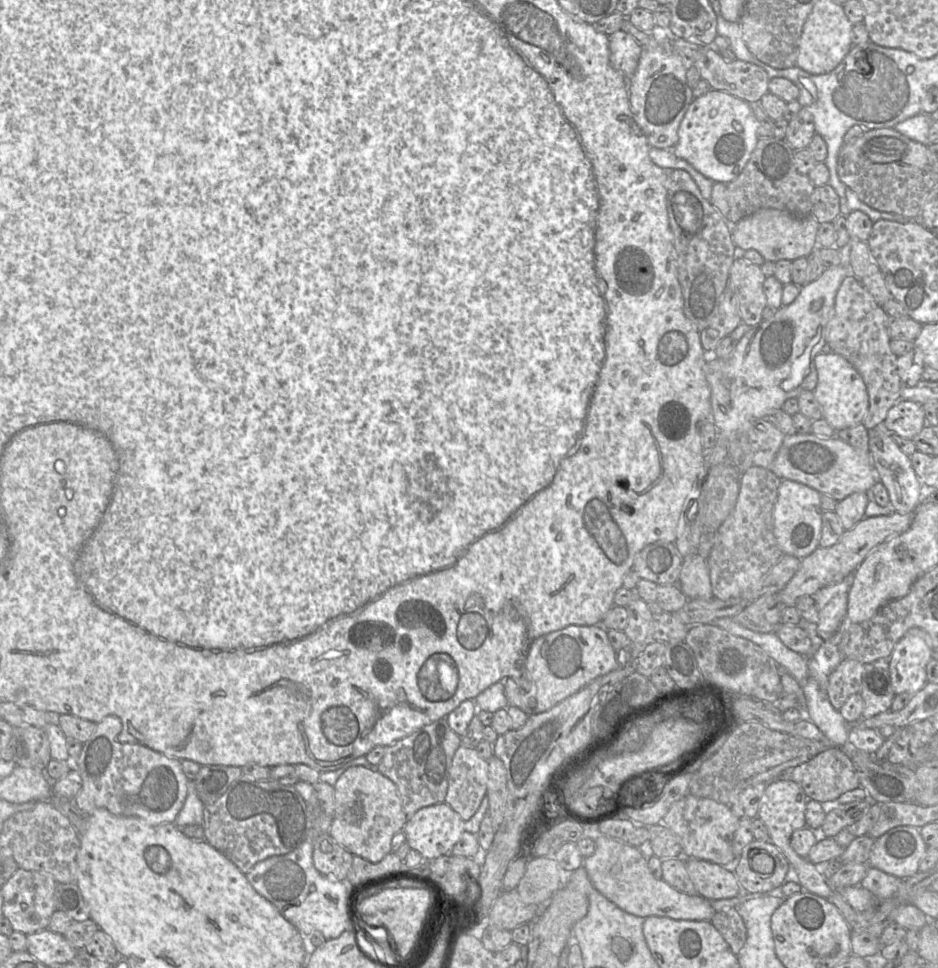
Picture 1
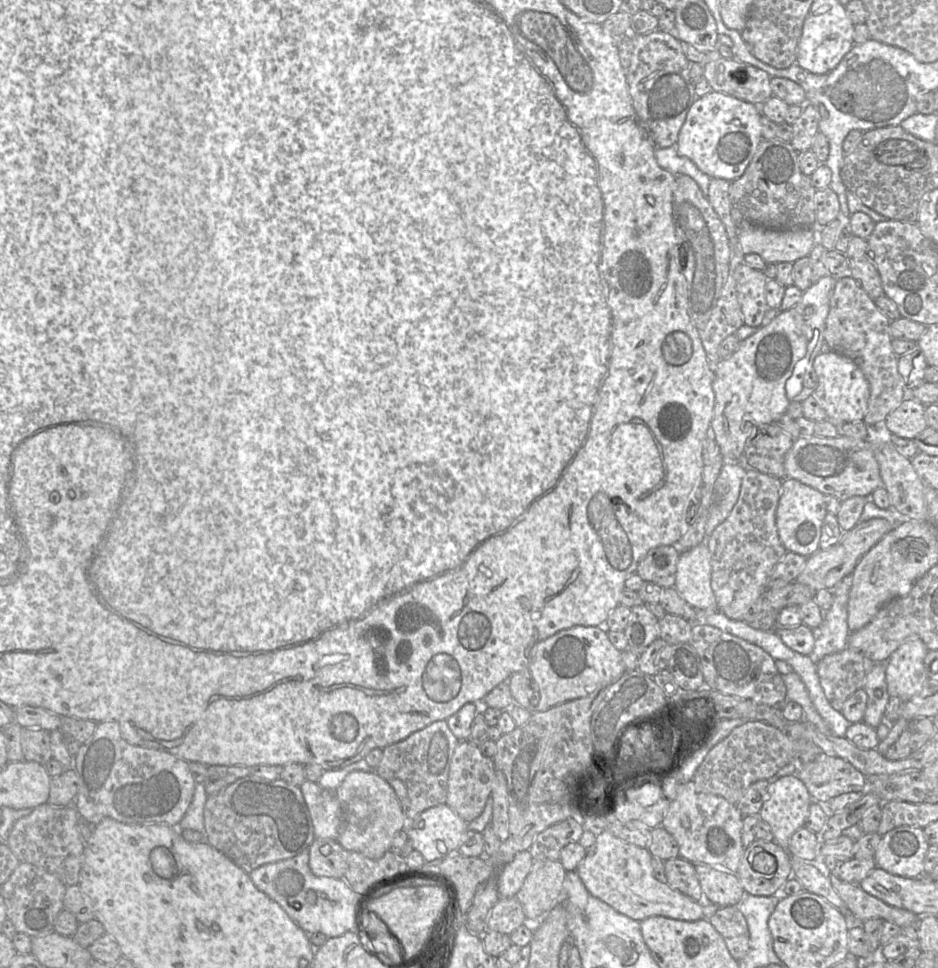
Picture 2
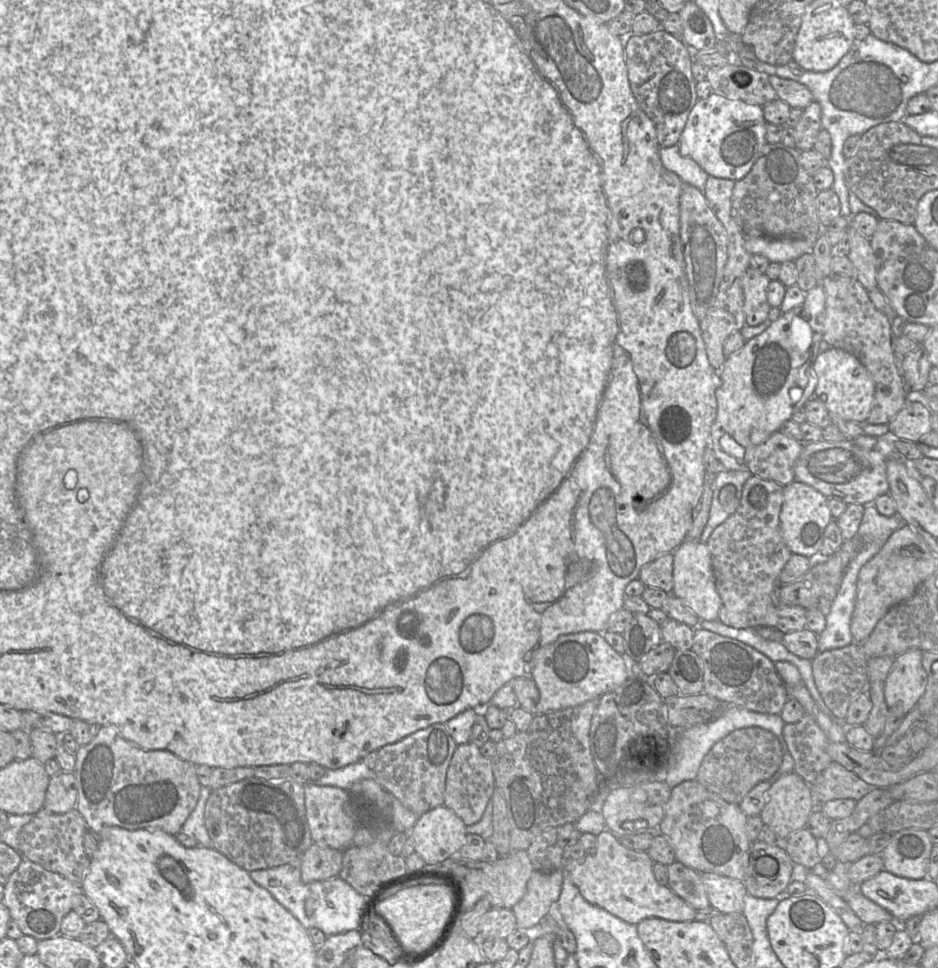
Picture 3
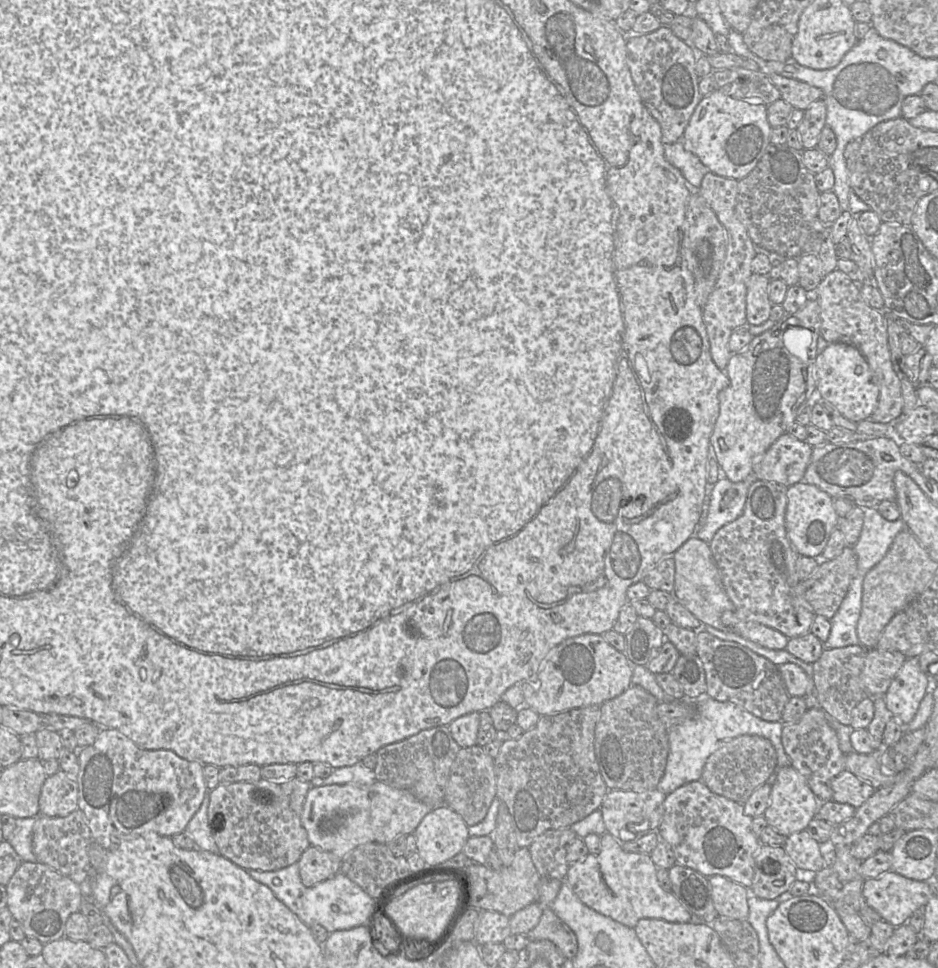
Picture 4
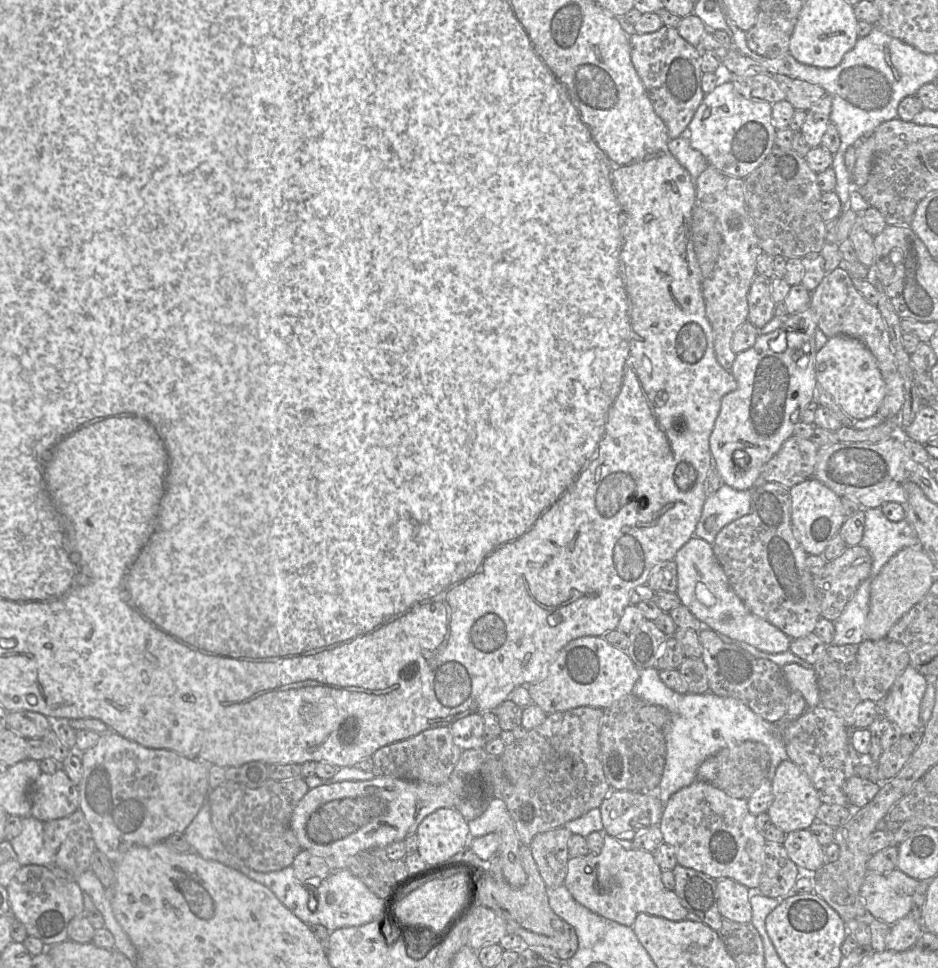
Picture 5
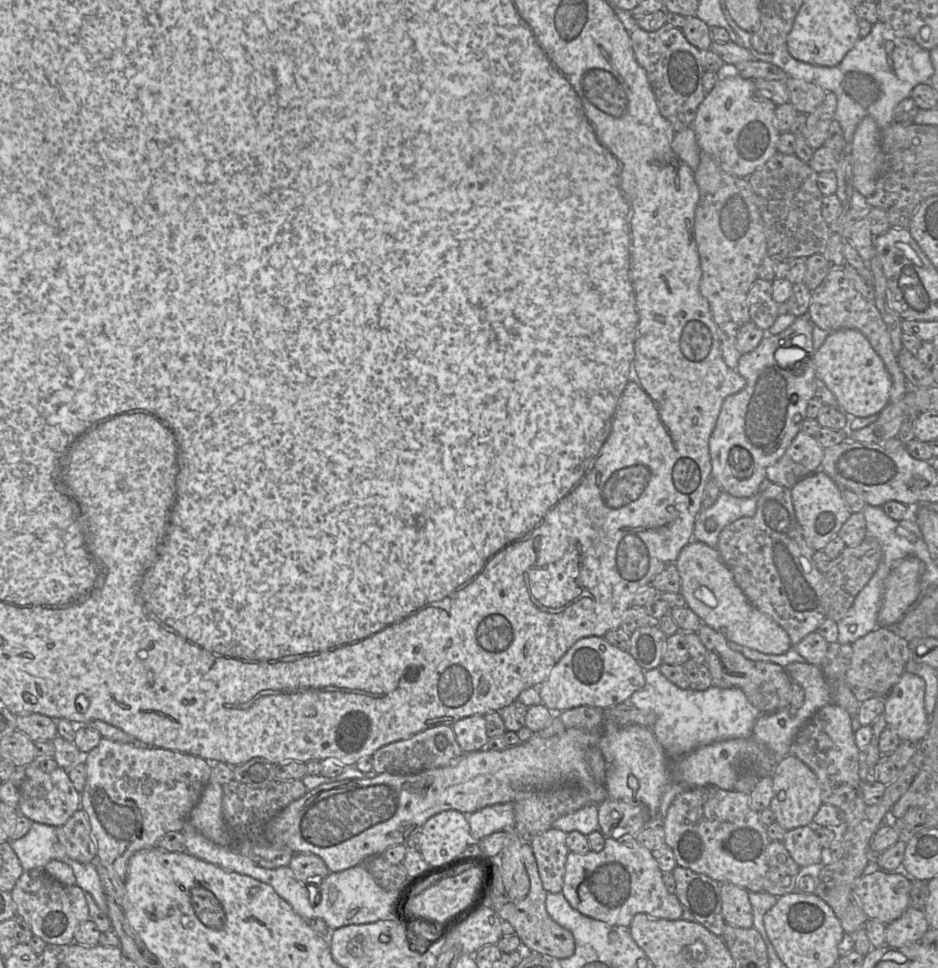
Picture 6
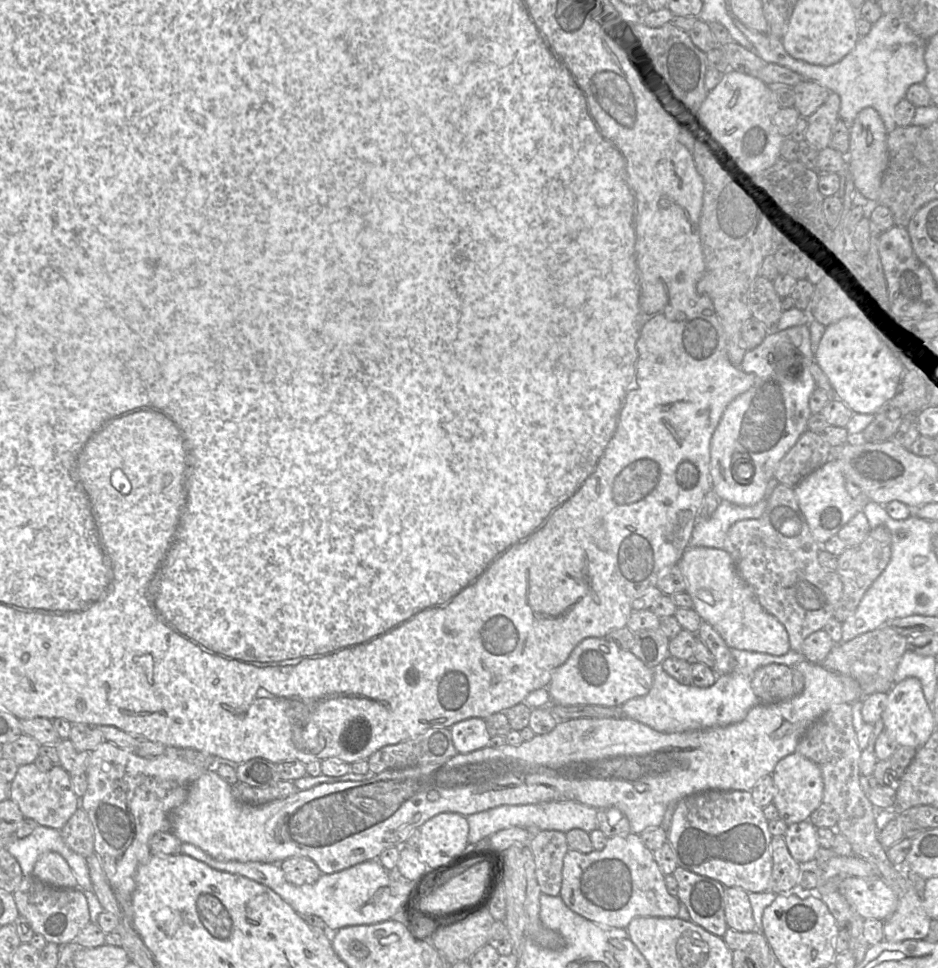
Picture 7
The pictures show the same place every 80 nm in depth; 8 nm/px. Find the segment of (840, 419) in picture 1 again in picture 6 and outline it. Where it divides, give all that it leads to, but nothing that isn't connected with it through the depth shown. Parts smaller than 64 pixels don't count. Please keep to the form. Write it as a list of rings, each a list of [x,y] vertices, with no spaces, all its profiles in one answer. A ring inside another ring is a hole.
[[[841,329],[829,333],[814,355],[816,377],[821,379],[835,396],[838,406],[850,417],[868,417],[879,414],[889,403],[891,377],[880,356],[860,331]]]

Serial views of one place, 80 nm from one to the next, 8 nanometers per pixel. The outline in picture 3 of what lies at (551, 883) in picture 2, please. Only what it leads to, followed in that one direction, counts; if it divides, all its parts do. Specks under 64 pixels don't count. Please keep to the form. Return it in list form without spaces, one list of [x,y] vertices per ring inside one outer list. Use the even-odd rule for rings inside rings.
[[[564,869],[549,873],[534,870],[522,899],[511,909],[517,929],[531,929],[555,910],[565,877]]]

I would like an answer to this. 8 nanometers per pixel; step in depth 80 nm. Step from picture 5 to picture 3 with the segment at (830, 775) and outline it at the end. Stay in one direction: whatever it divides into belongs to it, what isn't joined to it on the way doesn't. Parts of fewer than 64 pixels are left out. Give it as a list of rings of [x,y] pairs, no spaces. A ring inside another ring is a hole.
[[[805,713],[798,722],[784,724],[783,737],[788,751],[794,759],[794,771],[801,776],[807,784],[813,784],[817,776],[832,761],[828,754],[828,744],[830,741],[826,734],[819,727],[815,719]]]

